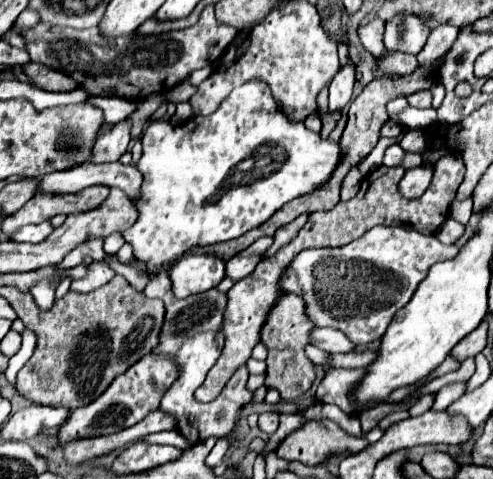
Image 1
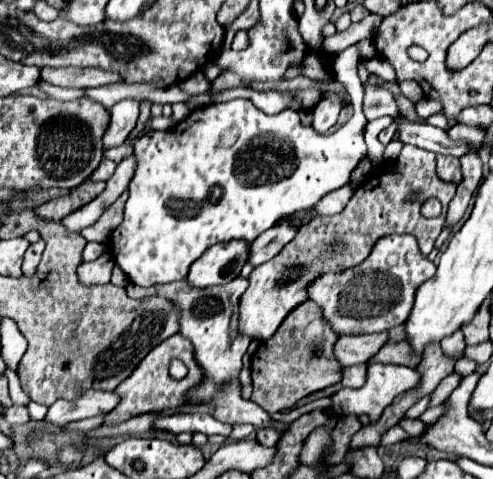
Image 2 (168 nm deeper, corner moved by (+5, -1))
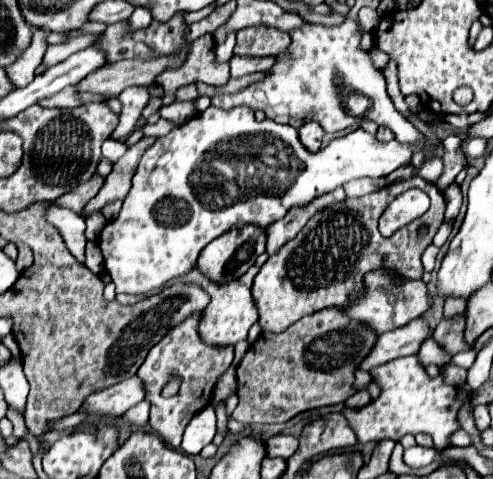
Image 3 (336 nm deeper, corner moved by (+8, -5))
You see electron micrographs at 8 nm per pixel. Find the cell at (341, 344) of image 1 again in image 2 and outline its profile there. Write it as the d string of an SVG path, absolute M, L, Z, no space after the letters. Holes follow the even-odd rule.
M381 331L381 333L371 333L371 335L343 335L339 339L339 343L335 345L335 355L339 359L339 363L347 365L364 364L377 355L377 351L389 341L389 333Z

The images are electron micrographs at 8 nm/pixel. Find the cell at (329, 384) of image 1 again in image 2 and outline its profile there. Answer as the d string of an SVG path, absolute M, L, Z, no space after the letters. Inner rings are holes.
M371 363L367 369L367 381L361 389L341 389L337 395L333 395L333 407L331 413L341 417L341 415L369 415L369 423L375 423L383 409L387 405L393 403L393 399L405 391L411 391L415 387L419 387L419 373L411 367L403 367L403 365L383 365L383 363Z

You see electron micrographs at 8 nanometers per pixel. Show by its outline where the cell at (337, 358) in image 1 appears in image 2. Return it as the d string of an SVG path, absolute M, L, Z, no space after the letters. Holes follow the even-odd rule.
M401 341L401 343L387 343L387 347L383 347L383 351L379 351L379 355L375 355L375 359L371 359L373 363L395 363L395 365L407 365L407 367L417 367L421 363L421 357L415 355L411 351L411 343L409 341Z

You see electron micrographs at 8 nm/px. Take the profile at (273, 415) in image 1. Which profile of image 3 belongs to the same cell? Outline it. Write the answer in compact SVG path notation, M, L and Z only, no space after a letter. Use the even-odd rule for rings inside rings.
M274 435L266 439L266 457L282 457L288 459L298 449L298 439L292 435Z

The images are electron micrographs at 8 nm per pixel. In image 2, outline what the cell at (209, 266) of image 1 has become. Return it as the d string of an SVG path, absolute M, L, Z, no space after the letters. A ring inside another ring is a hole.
M245 239L219 243L215 247L209 247L203 253L203 259L197 259L195 265L191 265L187 281L193 287L223 285L239 277L247 261L249 261L249 243Z

